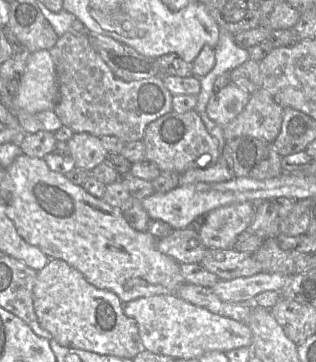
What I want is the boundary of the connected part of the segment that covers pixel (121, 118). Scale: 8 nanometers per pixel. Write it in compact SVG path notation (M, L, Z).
M70 30L60 36L49 50L53 59L59 87L59 100L54 108L62 124L74 133L89 133L96 137L116 136L125 143L142 140L147 125L173 110L170 91L162 79L155 76L126 82L118 78L89 43L87 34Z

